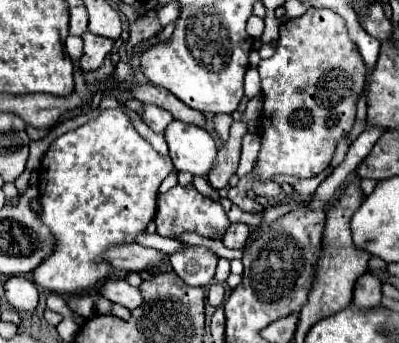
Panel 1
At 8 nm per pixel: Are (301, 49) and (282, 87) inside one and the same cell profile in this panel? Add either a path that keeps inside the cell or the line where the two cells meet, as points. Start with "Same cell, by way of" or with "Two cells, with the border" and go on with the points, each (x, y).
Same cell, by way of (293, 69)

